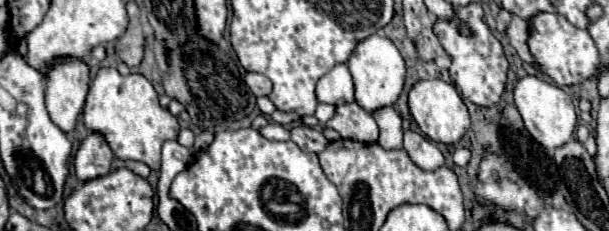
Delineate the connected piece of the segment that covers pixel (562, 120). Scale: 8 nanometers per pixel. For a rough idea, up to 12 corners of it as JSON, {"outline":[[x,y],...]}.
{"outline":[[523,77],[515,105],[525,129],[553,151],[573,139],[571,95]]}

